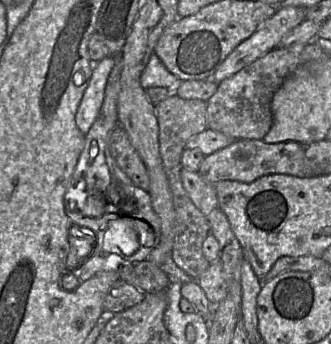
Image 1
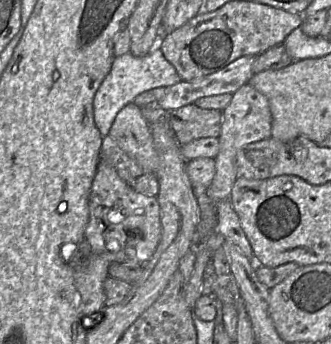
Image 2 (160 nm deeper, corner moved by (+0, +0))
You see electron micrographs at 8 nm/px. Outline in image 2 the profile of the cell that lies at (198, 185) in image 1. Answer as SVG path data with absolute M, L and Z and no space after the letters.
M229 200L214 202L216 232L223 241L230 242L248 258L253 257L252 247L241 227L240 220Z

